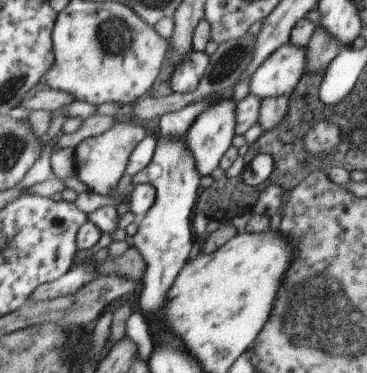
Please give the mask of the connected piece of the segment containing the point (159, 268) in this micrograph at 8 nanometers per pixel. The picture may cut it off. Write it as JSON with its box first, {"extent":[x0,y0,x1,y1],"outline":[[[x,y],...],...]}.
{"extent":[132,137,200,315],"outline":[[[160,137],[156,141],[156,149],[152,161],[133,176],[132,183],[151,183],[157,191],[153,206],[146,212],[138,225],[134,237],[134,247],[142,254],[146,262],[146,271],[142,286],[138,291],[140,311],[146,315],[158,313],[158,309],[168,301],[168,291],[174,285],[178,273],[184,269],[192,251],[192,223],[196,199],[200,192],[200,175],[196,169],[196,161],[186,147],[186,139],[178,137]]]}

